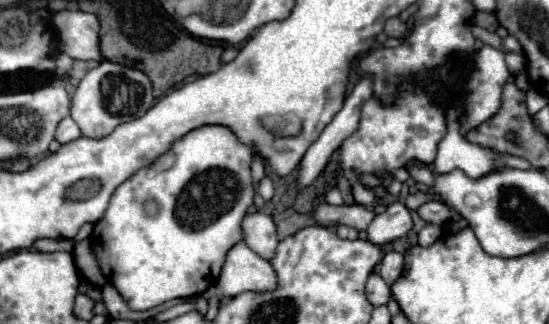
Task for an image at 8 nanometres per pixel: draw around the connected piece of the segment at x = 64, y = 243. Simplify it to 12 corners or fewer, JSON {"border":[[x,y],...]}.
{"border":[[36,240],[38,252],[72,250],[72,240]]}

